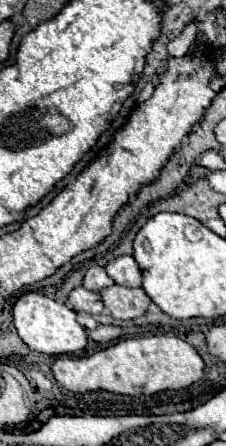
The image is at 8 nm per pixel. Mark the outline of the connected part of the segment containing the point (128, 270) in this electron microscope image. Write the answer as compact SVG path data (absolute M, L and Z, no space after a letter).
M118 256L116 260L108 262L106 266L108 276L122 286L140 286L142 284L142 272L140 266L132 256Z

